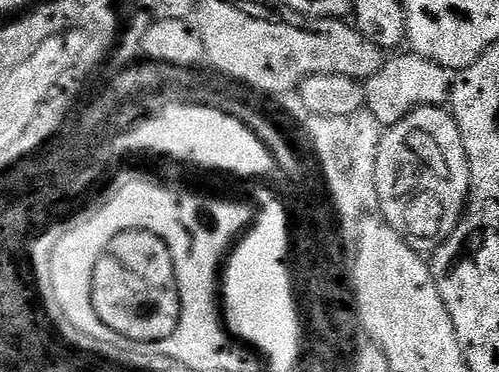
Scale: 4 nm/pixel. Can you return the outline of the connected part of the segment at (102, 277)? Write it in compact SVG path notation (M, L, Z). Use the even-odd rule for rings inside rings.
M126 227L126 229L118 231L112 239L114 239L114 245L108 249L104 245L102 251L98 253L98 257L96 257L98 271L90 277L98 285L96 295L92 299L92 313L96 315L98 323L104 325L102 309L106 309L106 311L118 311L118 309L128 311L130 309L130 311L134 311L136 317L138 317L138 313L144 317L154 317L154 315L158 315L158 307L176 307L176 321L169 326L172 335L176 335L176 327L182 325L182 319L184 319L186 290L184 285L174 285L178 276L176 275L176 262L168 255L168 237L162 237L160 233L146 229L146 227ZM166 295L174 295L174 297L170 301L160 301L160 299L166 299Z

